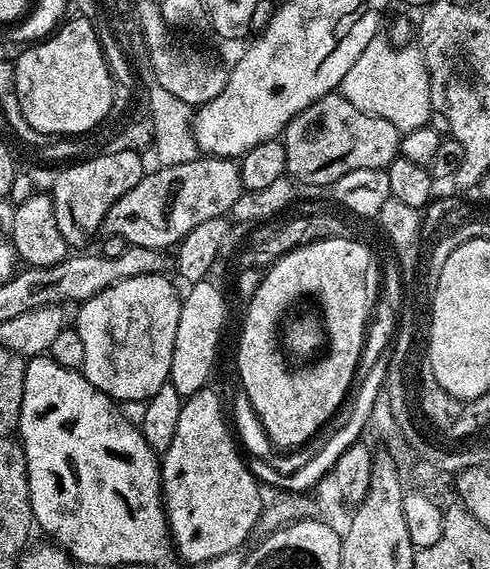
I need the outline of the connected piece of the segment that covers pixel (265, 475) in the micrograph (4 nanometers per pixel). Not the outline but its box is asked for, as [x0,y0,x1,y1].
[248,351,391,492]

